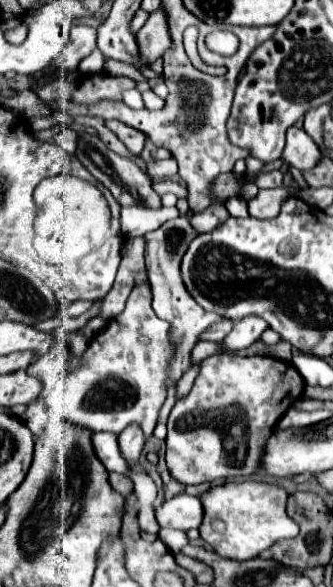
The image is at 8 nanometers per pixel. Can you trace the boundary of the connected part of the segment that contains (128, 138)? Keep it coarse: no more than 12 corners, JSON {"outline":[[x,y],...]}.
{"outline":[[118,120],[106,122],[130,154],[138,156],[144,132]]}

